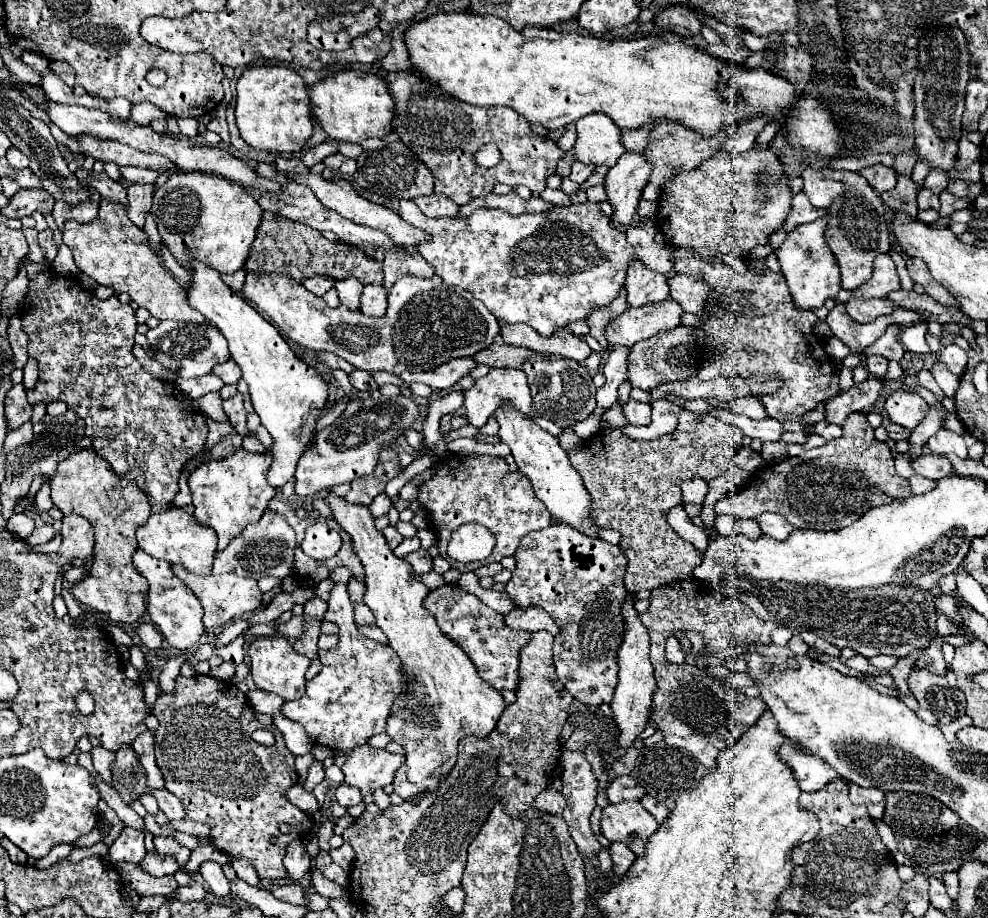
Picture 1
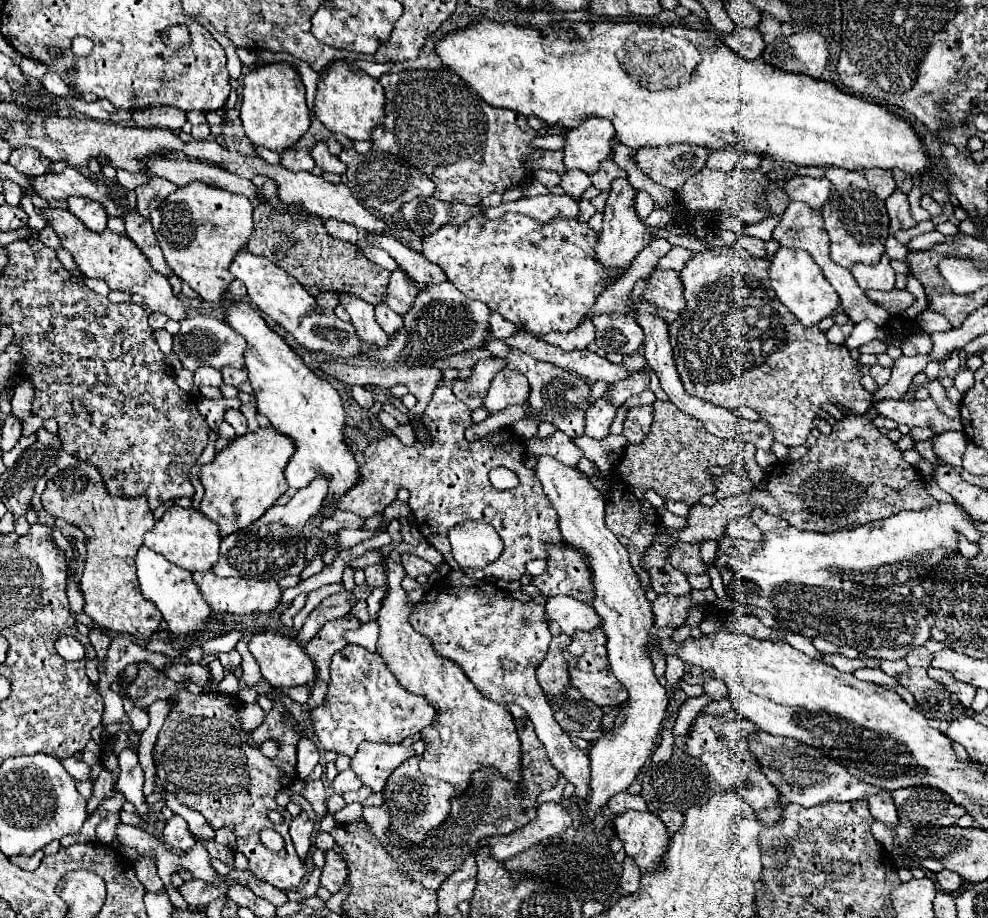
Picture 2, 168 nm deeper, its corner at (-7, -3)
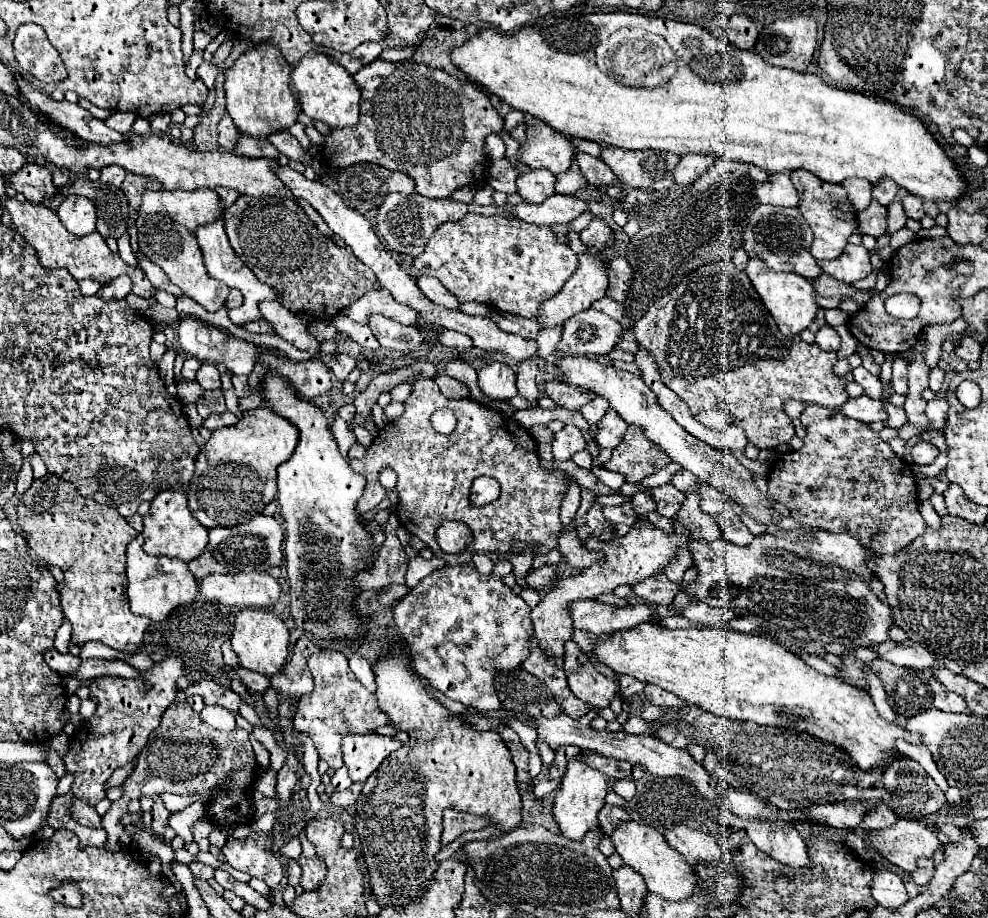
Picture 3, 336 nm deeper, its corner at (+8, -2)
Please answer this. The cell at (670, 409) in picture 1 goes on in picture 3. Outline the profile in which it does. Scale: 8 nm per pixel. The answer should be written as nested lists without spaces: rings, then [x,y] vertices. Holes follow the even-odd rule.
[[[490,363],[478,371],[478,387],[488,399],[508,401],[516,397],[516,373],[506,363]]]

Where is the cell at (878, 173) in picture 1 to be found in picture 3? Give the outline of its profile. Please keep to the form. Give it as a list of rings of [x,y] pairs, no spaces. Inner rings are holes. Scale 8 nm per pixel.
[[[850,177],[844,181],[844,187],[848,189],[848,199],[856,205],[856,209],[866,209],[872,201],[872,183],[868,183],[868,179]]]

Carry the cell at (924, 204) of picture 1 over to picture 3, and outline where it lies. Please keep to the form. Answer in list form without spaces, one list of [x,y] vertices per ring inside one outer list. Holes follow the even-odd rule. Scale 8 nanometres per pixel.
[[[906,195],[902,199],[902,205],[906,209],[906,215],[912,219],[922,219],[924,217],[924,207],[922,207],[922,199],[916,195]]]

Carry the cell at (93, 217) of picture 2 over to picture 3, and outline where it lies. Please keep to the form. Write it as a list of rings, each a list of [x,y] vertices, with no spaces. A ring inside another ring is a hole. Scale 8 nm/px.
[[[68,195],[60,207],[56,209],[60,221],[70,229],[74,235],[88,235],[96,231],[96,211],[90,199]]]

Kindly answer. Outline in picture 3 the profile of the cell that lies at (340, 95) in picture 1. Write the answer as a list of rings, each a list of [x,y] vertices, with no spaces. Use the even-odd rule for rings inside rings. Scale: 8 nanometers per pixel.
[[[310,51],[300,59],[290,77],[298,93],[302,113],[308,115],[312,121],[322,121],[332,129],[356,125],[360,117],[360,91],[352,75],[338,61],[332,61],[328,55]]]

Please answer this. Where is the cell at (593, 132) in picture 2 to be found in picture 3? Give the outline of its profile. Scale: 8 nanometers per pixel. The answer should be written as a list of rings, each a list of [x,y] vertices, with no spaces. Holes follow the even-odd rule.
[[[538,123],[528,127],[526,131],[528,143],[520,147],[520,161],[524,161],[530,169],[548,169],[554,175],[566,173],[572,167],[572,159],[576,147],[572,139],[554,131],[546,123]]]

